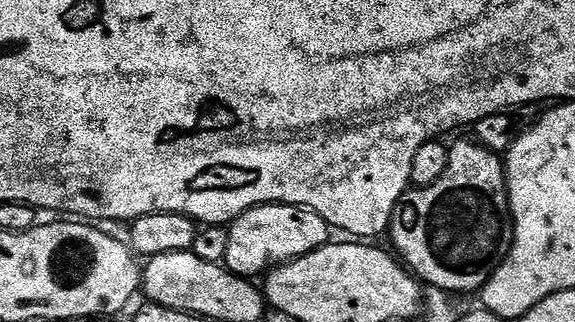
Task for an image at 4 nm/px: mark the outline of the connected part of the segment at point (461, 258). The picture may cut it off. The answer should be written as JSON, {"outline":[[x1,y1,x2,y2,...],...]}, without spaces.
{"outline":[[474,139,452,144,447,154,449,163,437,183,408,188,396,203,389,238,402,264,420,282,428,281,430,288,456,295,482,290,509,255,515,224,511,222,504,158]]}

